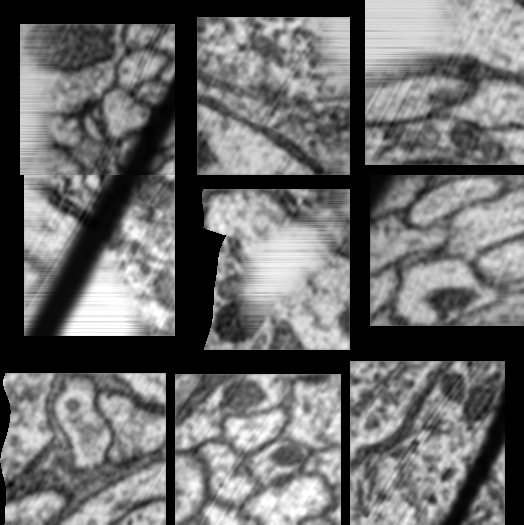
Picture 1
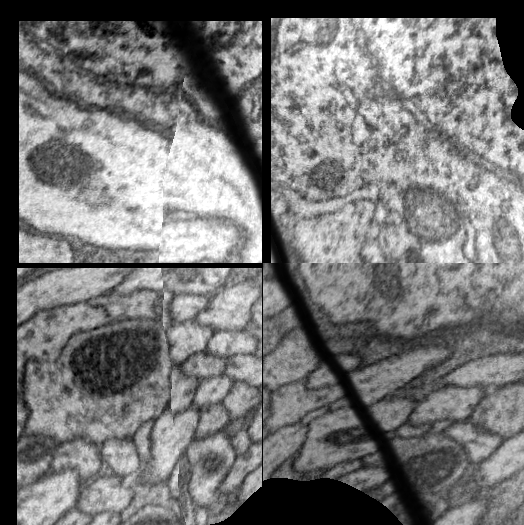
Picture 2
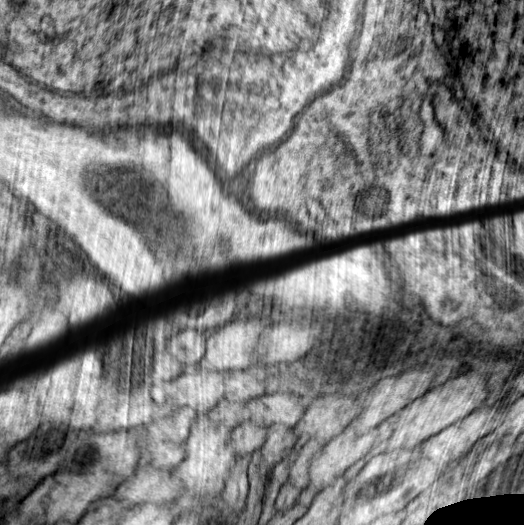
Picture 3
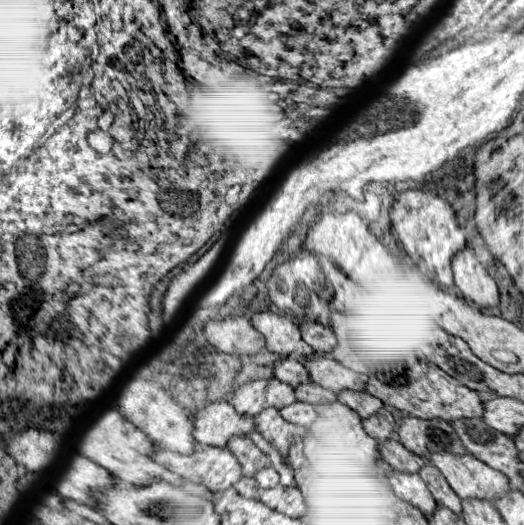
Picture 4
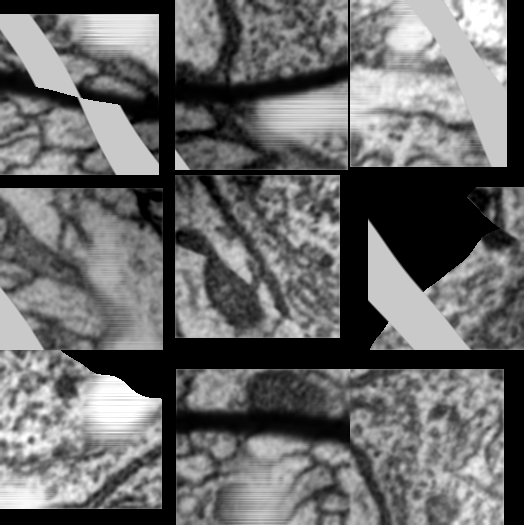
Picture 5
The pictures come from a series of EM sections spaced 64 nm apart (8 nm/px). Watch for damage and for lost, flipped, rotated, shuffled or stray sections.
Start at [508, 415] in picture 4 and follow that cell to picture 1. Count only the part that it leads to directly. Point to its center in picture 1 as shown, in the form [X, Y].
[249, 434]

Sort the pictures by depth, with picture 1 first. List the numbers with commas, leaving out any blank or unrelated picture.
1, 2, 5, 3, 4

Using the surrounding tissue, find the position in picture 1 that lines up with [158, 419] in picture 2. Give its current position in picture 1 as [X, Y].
[100, 102]

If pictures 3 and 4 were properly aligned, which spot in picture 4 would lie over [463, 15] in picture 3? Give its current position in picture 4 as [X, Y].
[68, 34]

